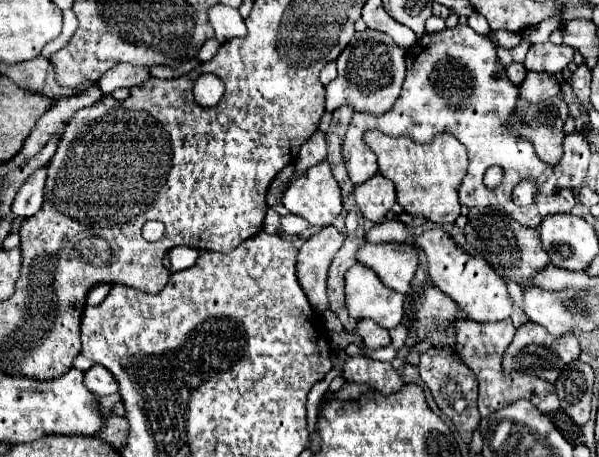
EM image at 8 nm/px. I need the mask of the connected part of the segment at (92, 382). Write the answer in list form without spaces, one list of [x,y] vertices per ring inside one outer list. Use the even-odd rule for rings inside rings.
[[[91,366],[89,370],[85,370],[83,372],[83,384],[97,398],[117,392],[115,378],[111,378],[111,374],[107,370],[103,370],[103,366]]]

